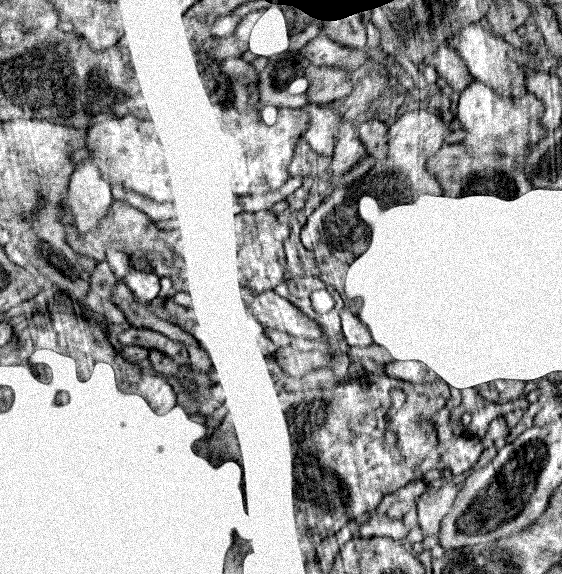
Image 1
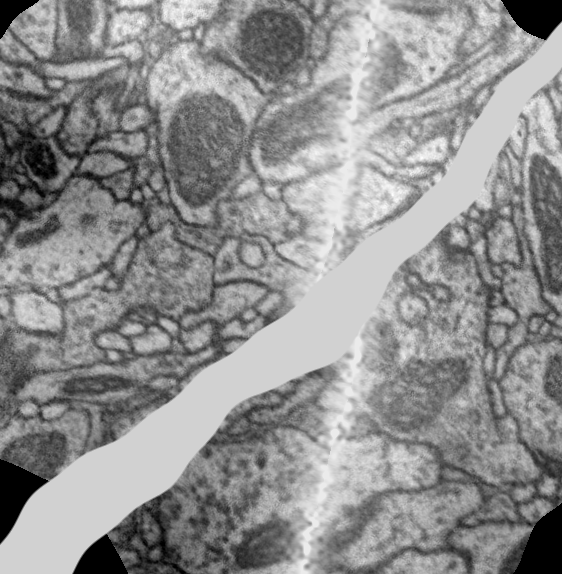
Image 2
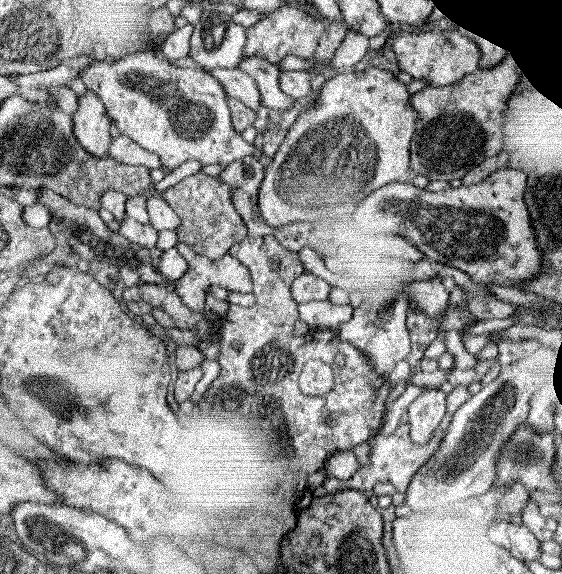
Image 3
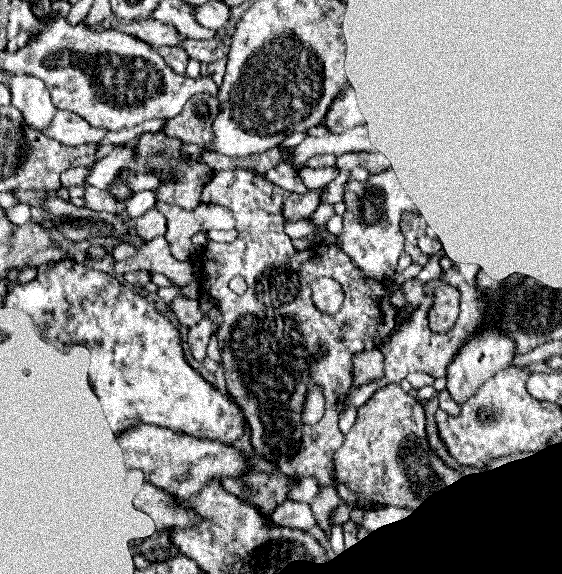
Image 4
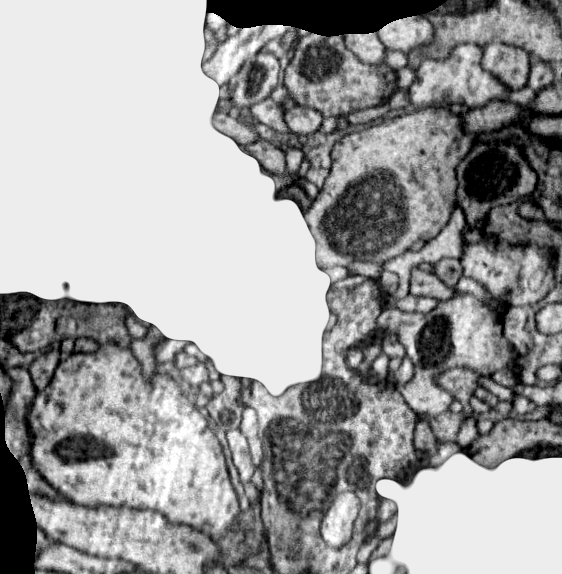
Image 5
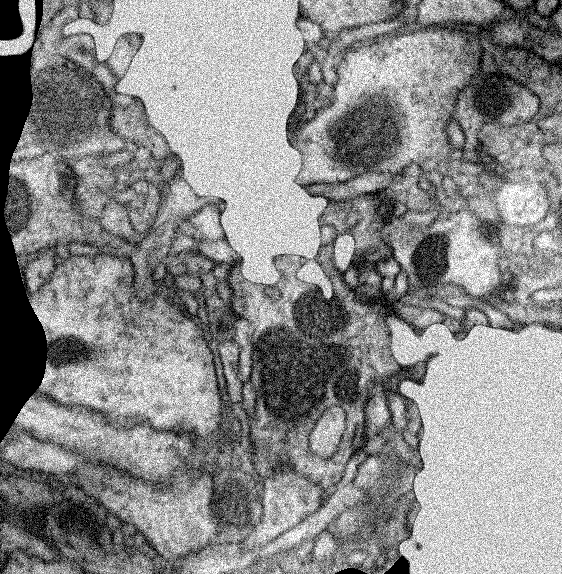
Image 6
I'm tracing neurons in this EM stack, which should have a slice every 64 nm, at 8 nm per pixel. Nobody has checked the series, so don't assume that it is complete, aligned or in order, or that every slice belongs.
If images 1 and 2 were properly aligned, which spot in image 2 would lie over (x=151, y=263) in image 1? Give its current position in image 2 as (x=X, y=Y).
(x=139, y=320)

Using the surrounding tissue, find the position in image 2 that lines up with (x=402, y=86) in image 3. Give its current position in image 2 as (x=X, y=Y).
(x=192, y=38)

